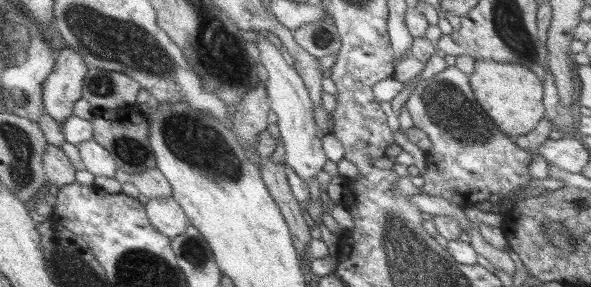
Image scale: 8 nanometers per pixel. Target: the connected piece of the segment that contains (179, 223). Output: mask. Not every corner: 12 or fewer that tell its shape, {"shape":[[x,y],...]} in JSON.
{"shape":[[174,195],[150,200],[154,226],[173,239],[192,223]]}

